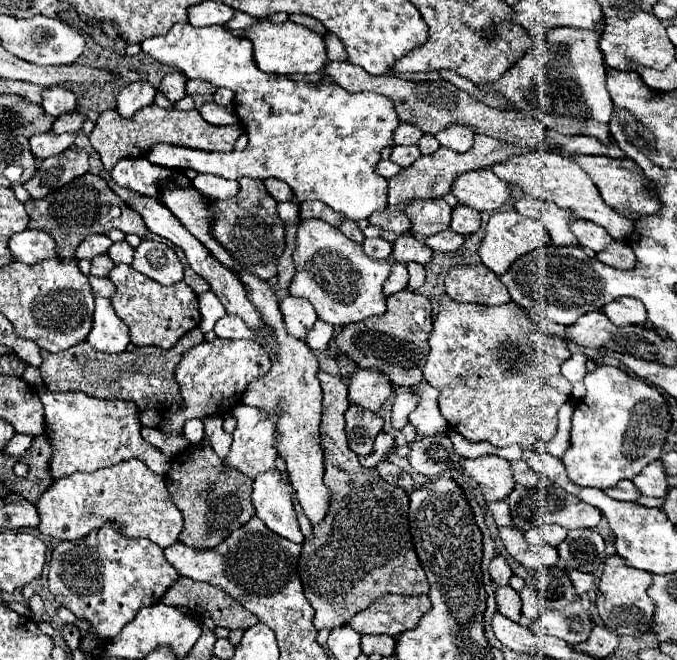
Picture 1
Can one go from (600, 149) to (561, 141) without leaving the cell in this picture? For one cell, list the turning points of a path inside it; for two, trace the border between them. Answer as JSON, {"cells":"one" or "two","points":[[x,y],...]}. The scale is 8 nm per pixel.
{"cells":"one","points":[[581,143]]}

